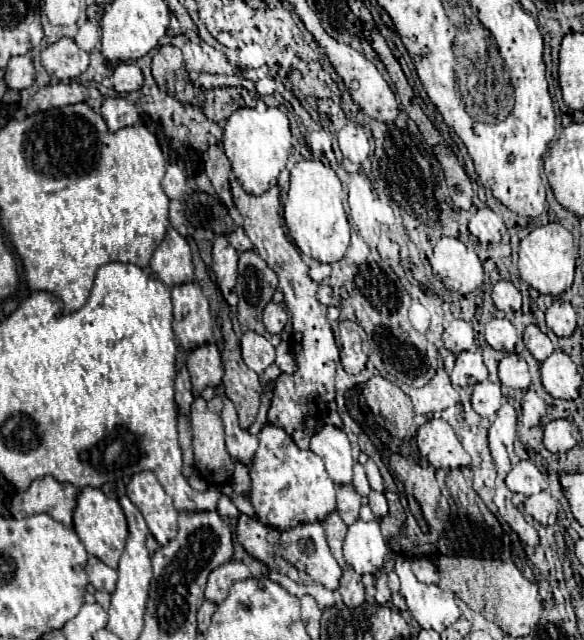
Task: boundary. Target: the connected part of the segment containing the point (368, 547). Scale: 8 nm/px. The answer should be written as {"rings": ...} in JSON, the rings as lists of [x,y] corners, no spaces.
{"rings":[[[356,520],[348,526],[344,540],[344,558],[358,574],[376,574],[388,552],[388,542],[376,520]]]}

